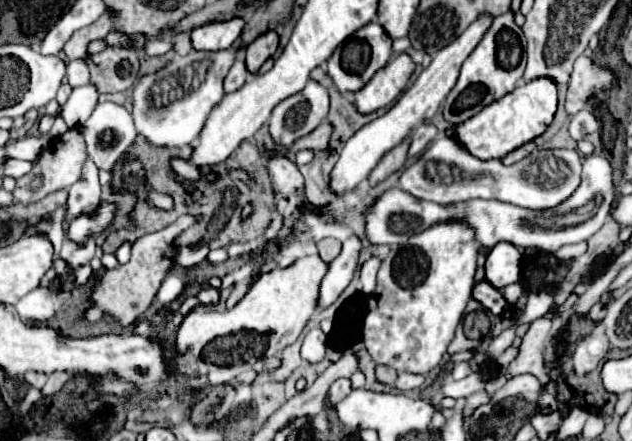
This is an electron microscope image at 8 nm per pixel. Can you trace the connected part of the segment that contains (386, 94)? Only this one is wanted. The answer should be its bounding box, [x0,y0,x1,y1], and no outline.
[355,53,415,115]

